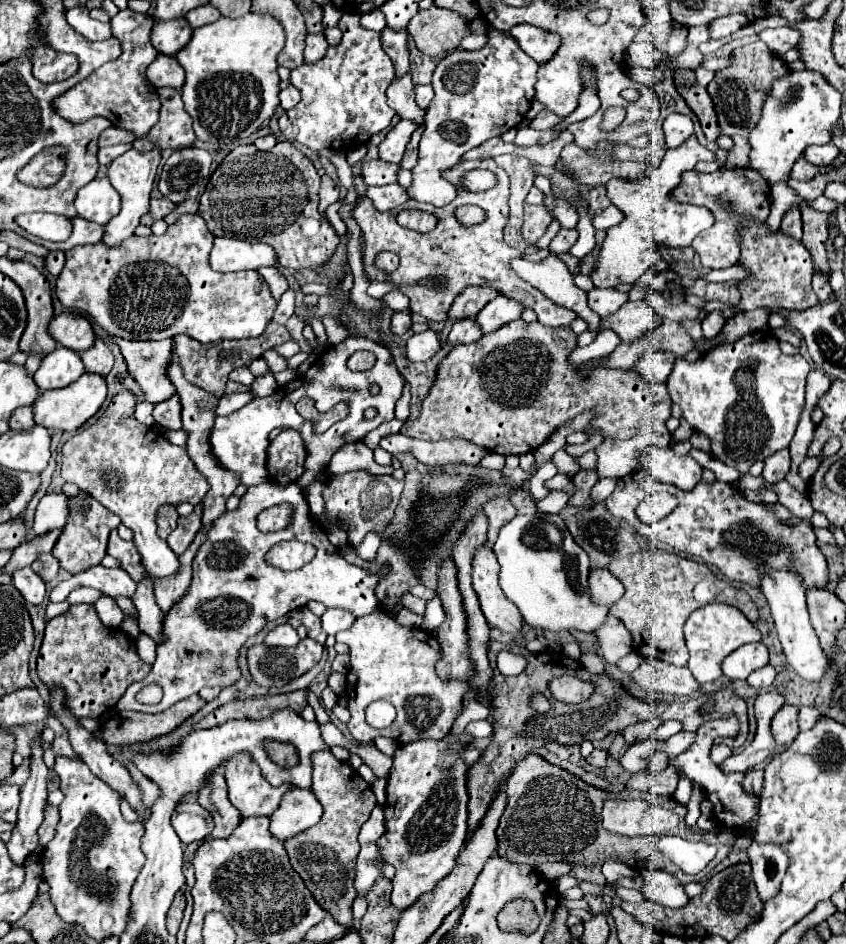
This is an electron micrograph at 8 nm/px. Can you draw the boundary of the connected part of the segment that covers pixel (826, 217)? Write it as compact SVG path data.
M806 205L806 209L800 209L802 223L804 223L804 237L802 243L810 251L814 263L830 275L828 257L826 257L826 239L828 239L828 225L830 225L830 213L818 213Z

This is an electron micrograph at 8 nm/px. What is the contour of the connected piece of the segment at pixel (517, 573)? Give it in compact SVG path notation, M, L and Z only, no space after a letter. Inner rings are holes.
M526 513L516 515L500 531L494 543L494 555L500 563L498 579L504 595L518 607L524 621L540 631L596 631L608 607L594 605L588 595L588 557L570 537L560 515Z

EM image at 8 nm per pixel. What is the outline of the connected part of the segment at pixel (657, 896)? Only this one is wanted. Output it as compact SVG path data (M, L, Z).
M642 869L640 871L644 883L642 883L642 897L654 903L660 903L664 907L684 907L688 903L688 895L684 893L684 887L678 883L678 879L664 871L664 869Z

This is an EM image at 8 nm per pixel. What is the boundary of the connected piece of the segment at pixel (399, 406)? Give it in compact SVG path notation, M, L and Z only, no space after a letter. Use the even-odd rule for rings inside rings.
M408 383L405 384L402 395L400 399L396 403L395 407L395 418L396 419L406 419L408 415L410 415L410 399L411 399L411 393L410 393L410 386Z

